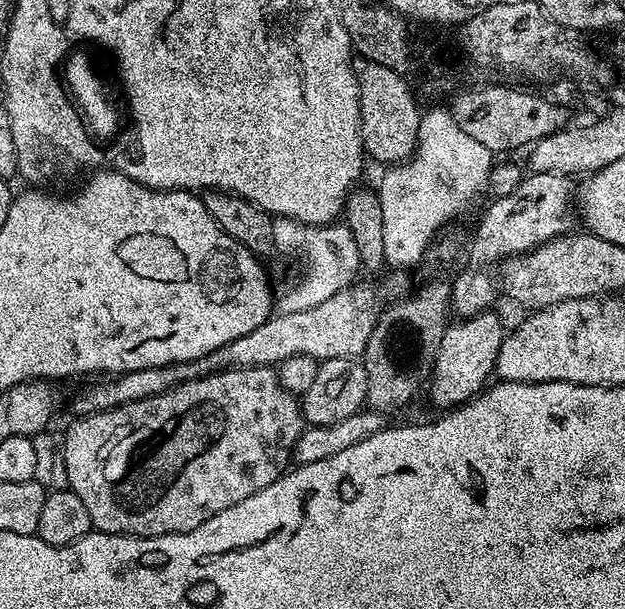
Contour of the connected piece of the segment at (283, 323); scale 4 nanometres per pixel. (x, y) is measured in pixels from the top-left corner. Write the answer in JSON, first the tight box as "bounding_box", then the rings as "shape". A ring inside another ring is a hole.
{"bounding_box":[73,284,383,415],"shape":[[[360,284],[348,286],[343,288],[343,292],[335,292],[331,300],[315,304],[315,308],[287,314],[274,313],[266,322],[259,324],[255,332],[247,332],[247,336],[239,336],[239,340],[231,340],[231,344],[223,344],[223,348],[215,348],[215,352],[202,358],[190,362],[172,362],[170,366],[139,368],[135,372],[127,372],[112,380],[90,381],[93,383],[90,384],[89,390],[81,390],[73,398],[74,415],[98,414],[116,406],[131,404],[135,400],[159,396],[179,384],[196,378],[206,378],[208,374],[217,374],[220,370],[238,370],[248,366],[276,367],[283,360],[287,360],[287,356],[306,354],[318,360],[360,359],[382,309],[383,301],[381,302],[375,287]]]}

